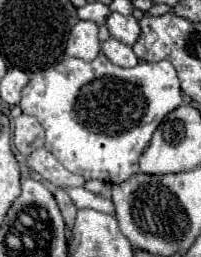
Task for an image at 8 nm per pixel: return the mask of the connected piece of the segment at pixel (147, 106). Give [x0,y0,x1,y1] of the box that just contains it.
[21,54,183,184]

